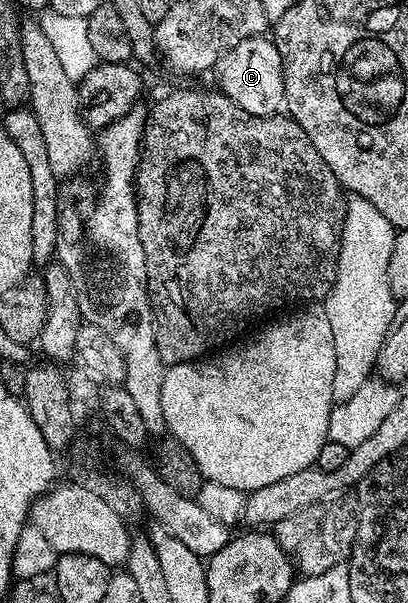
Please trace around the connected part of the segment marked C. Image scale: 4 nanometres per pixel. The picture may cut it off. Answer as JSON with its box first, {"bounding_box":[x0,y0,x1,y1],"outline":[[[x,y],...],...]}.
{"bounding_box":[215,35,285,116],"outline":[[[268,35],[249,36],[227,54],[221,56],[215,69],[220,91],[229,96],[247,114],[276,116],[285,102],[285,75],[281,69],[281,55]]]}

